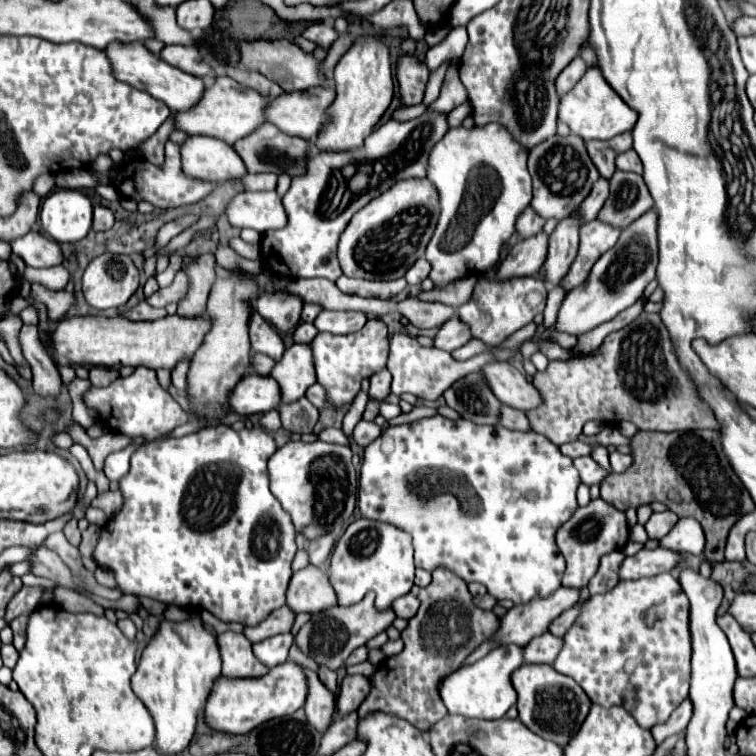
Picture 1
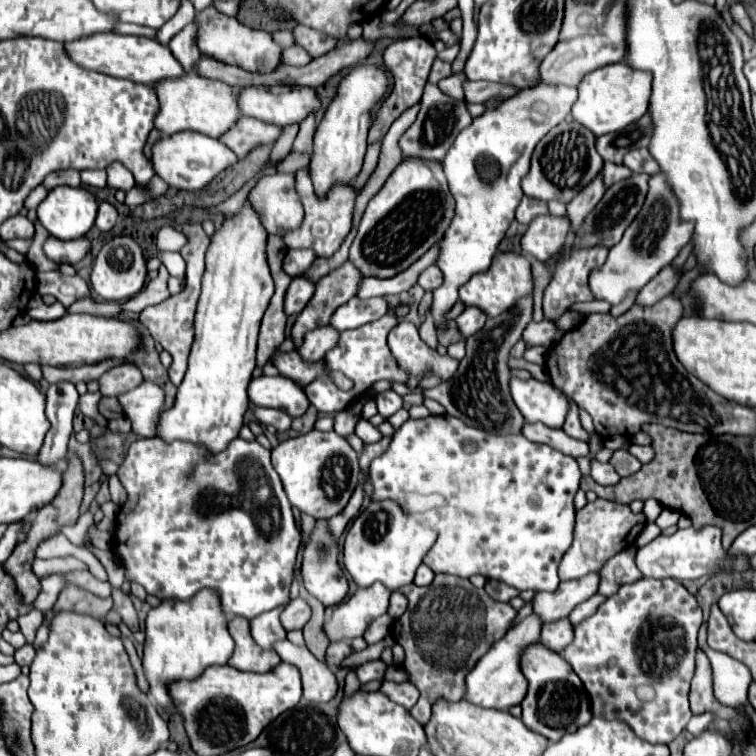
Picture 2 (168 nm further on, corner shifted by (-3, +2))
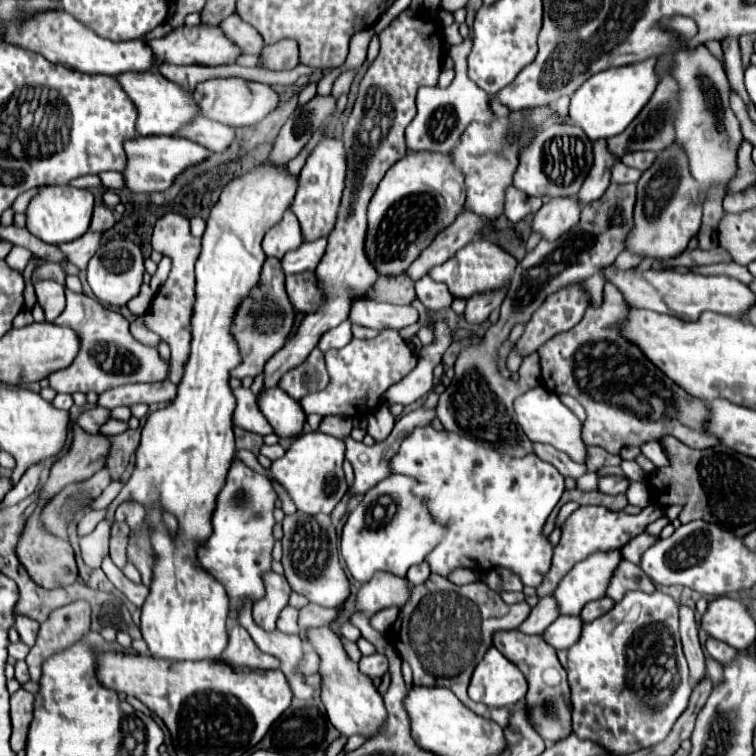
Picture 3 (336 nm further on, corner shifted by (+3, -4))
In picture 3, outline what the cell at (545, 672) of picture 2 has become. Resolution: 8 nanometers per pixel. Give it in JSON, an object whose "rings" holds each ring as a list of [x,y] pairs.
{"rings":[[[516,629],[498,631],[498,635],[494,635],[494,647],[524,673],[524,677],[528,681],[528,693],[524,697],[526,715],[528,715],[528,721],[532,723],[532,727],[538,731],[538,735],[548,743],[556,743],[556,741],[568,737],[572,733],[570,687],[568,687],[566,671],[560,665],[554,647],[550,647],[542,639],[542,635],[522,635]]]}

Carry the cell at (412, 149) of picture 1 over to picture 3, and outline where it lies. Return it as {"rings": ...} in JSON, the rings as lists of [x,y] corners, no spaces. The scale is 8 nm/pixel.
{"rings":[[[470,37],[464,39],[462,45],[450,47],[448,55],[456,61],[456,77],[446,89],[438,87],[420,87],[416,95],[418,115],[412,119],[412,123],[406,127],[406,147],[408,151],[432,151],[432,153],[450,153],[452,147],[462,137],[464,129],[472,121],[490,123],[494,115],[488,109],[488,93],[482,91],[478,85],[474,85],[466,75],[466,57],[470,53],[472,41]]]}

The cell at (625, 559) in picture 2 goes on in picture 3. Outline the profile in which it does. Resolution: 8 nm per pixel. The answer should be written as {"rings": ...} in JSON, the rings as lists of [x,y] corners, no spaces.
{"rings":[[[622,559],[618,563],[618,567],[616,567],[616,571],[614,571],[612,579],[610,579],[610,583],[608,583],[606,597],[614,599],[614,601],[620,601],[626,591],[634,591],[634,589],[652,593],[654,585],[652,585],[652,581],[646,577],[646,573],[638,565]]]}

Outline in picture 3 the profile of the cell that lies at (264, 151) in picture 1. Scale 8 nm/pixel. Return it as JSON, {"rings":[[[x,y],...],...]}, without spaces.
{"rings":[[[206,117],[194,119],[188,127],[178,131],[178,135],[192,139],[194,143],[200,143],[214,153],[224,153],[224,149],[228,149],[236,137],[232,127],[212,121],[212,119],[206,119]]]}

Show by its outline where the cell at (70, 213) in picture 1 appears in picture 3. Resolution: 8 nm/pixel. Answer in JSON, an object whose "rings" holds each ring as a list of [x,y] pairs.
{"rings":[[[48,185],[30,201],[26,211],[28,215],[26,227],[32,235],[40,237],[42,241],[60,245],[66,241],[74,241],[88,231],[92,209],[94,209],[94,197],[88,189],[76,189],[70,185]]]}

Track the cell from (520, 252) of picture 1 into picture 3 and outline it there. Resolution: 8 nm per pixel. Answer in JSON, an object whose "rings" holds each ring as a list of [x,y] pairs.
{"rings":[[[576,197],[550,199],[532,219],[532,233],[540,233],[544,241],[556,241],[580,219],[582,205]]]}

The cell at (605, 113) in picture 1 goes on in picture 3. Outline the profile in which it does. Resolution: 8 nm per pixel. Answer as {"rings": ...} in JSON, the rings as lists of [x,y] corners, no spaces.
{"rings":[[[650,57],[642,63],[632,63],[626,67],[614,67],[610,71],[602,71],[590,77],[570,101],[570,119],[584,129],[590,141],[608,139],[622,133],[628,123],[638,115],[638,111],[648,103],[650,95],[658,85],[658,77],[654,73],[656,59]]]}

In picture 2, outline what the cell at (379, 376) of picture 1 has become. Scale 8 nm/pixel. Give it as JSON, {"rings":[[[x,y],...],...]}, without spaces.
{"rings":[[[390,389],[384,391],[382,395],[376,395],[376,405],[378,405],[378,413],[384,417],[384,421],[388,421],[402,407],[402,397]]]}

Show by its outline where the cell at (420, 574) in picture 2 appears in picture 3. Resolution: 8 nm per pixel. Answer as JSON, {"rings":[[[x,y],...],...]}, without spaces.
{"rings":[[[422,563],[418,567],[410,567],[408,571],[408,581],[410,583],[424,583],[428,577],[430,577],[430,569],[428,569],[428,563]]]}

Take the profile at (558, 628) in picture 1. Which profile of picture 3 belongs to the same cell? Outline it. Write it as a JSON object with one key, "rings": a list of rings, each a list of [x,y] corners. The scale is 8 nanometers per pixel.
{"rings":[[[602,597],[602,599],[598,599],[598,601],[586,603],[584,609],[582,609],[582,613],[580,613],[580,617],[582,617],[582,621],[586,623],[586,621],[592,621],[592,619],[604,615],[604,613],[610,611],[612,607],[614,607],[614,601],[608,599],[608,597]]]}

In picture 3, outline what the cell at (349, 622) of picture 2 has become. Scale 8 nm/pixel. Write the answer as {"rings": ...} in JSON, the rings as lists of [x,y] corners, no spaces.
{"rings":[[[376,573],[368,583],[360,587],[354,611],[372,617],[380,609],[402,607],[408,601],[408,587],[410,583],[406,579],[388,573]]]}

